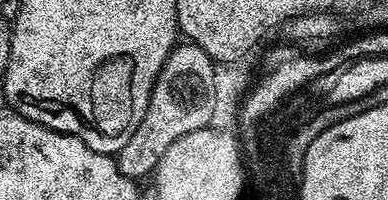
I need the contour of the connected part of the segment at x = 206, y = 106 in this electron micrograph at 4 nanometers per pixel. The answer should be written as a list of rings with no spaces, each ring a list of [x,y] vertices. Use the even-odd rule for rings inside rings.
[[[182,42],[173,47],[152,86],[142,120],[139,121],[134,134],[115,155],[119,171],[124,176],[141,180],[147,173],[153,173],[166,148],[174,140],[192,131],[205,129],[210,124],[217,75],[216,64],[212,58],[206,56],[206,52],[196,45]]]

